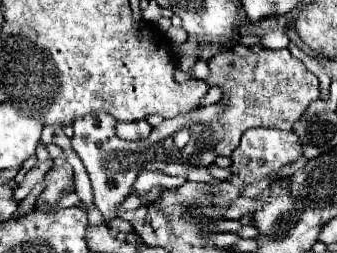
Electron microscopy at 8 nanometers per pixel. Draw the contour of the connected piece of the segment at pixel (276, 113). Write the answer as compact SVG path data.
M231 49L209 59L211 75L209 85L219 85L227 97L227 111L219 121L225 125L225 137L217 145L220 156L229 157L239 145L241 135L251 127L275 127L289 131L293 123L303 115L311 101L319 99L319 81L309 73L289 49L259 51L247 57L235 55Z

